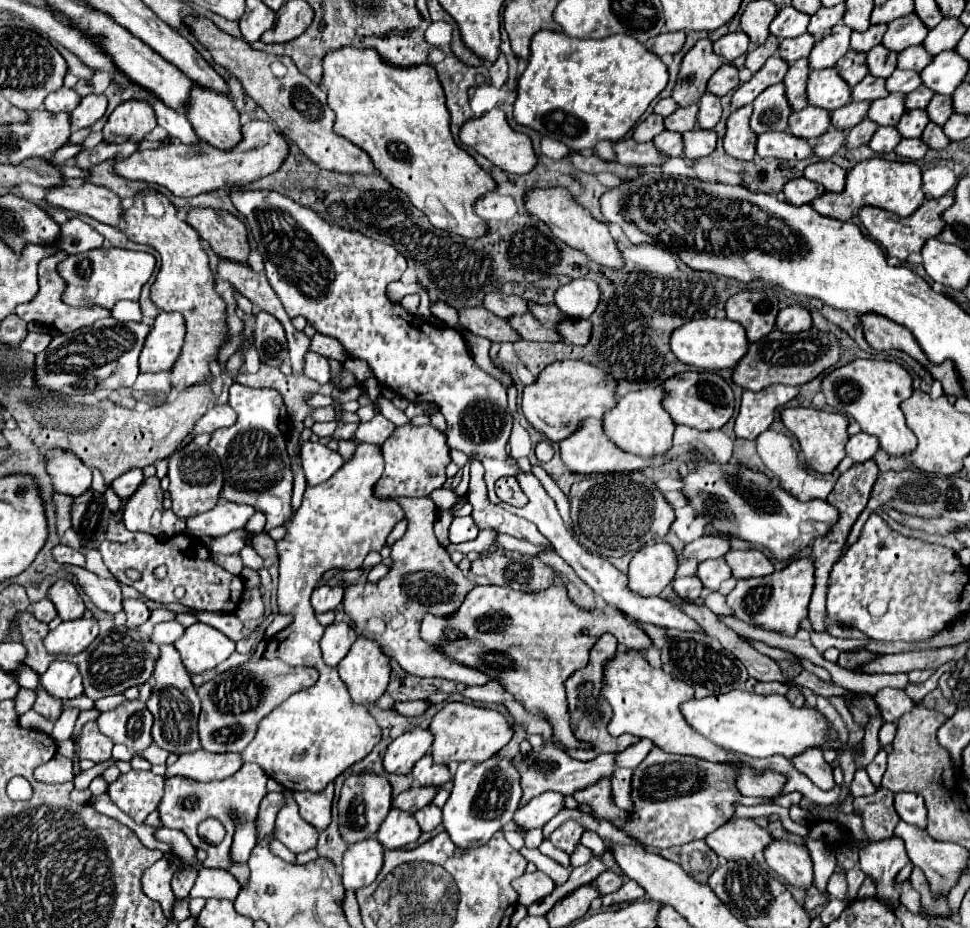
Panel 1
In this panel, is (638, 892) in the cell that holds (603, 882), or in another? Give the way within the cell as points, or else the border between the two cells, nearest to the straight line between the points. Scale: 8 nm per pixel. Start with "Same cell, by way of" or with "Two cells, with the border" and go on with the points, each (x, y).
Two cells, with the border (599, 899), (608, 896), (610, 893), (619, 891), (622, 888), (622, 885), (625, 883), (625, 880)

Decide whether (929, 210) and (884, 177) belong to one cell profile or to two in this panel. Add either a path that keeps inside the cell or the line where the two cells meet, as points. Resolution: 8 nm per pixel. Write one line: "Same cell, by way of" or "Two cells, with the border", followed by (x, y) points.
Two cells, with the border (857, 215), (864, 205), (871, 205), (906, 218), (912, 215), (927, 199)

